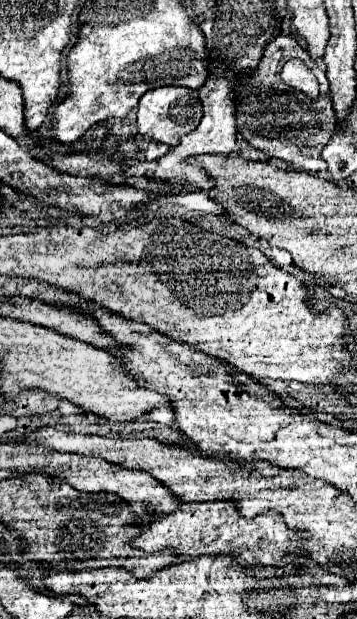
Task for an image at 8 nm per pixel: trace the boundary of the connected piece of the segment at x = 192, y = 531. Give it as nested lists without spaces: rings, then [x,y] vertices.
[[[218,500],[218,502],[184,502],[176,512],[166,518],[152,522],[150,530],[140,534],[132,546],[144,552],[158,552],[162,548],[174,548],[178,556],[198,558],[204,554],[234,554],[242,560],[242,564],[252,566],[256,560],[264,566],[282,567],[290,563],[294,556],[304,550],[310,534],[306,530],[288,528],[282,520],[282,514],[276,510],[266,510],[250,520],[240,514],[240,508],[234,500]]]

